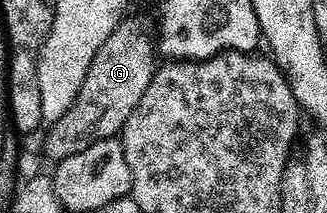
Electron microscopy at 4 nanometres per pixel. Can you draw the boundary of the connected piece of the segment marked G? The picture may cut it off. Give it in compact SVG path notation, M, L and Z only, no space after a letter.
M121 19L114 33L102 41L102 49L94 53L94 61L90 61L86 81L82 81L82 89L78 89L74 105L70 105L68 112L48 129L45 153L52 161L59 161L74 157L74 153L82 153L82 149L90 149L90 145L103 139L117 138L126 117L130 117L138 101L142 101L142 93L146 93L152 83L157 66L158 43L153 32L151 35L140 19Z

